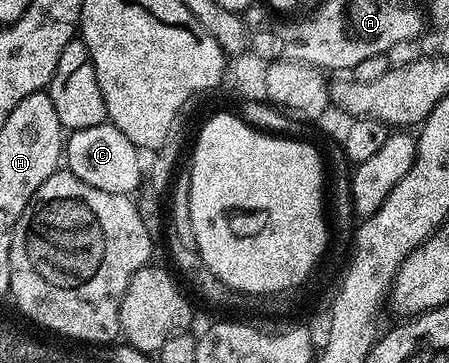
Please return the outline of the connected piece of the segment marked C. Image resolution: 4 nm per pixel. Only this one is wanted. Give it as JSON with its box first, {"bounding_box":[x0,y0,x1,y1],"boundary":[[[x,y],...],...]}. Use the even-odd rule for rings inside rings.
{"bounding_box":[65,121,145,195],"boundary":[[[109,121],[93,125],[89,129],[70,132],[65,139],[66,170],[85,181],[85,185],[93,185],[93,189],[105,189],[105,193],[131,195],[139,191],[145,179],[145,170],[139,164],[139,155],[140,148]]]}

